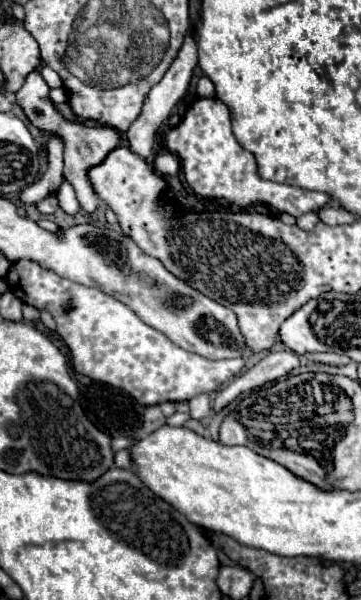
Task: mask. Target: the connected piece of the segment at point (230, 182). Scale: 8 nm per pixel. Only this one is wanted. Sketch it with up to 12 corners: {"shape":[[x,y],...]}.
{"shape":[[197,99],[167,133],[191,189],[301,217],[331,197],[265,181],[229,107]]}

